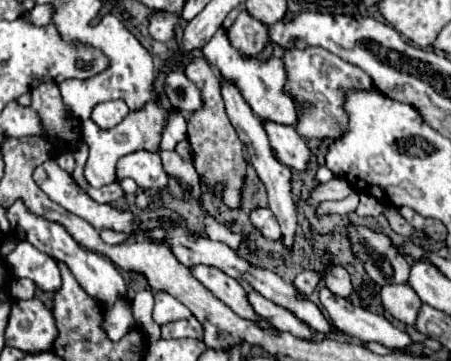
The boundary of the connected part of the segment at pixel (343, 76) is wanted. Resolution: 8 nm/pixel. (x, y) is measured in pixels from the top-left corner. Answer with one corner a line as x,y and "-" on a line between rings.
308,47
304,51
300,49
288,49
282,57
286,71
288,71
288,81
286,81
286,89
302,101
312,103
312,109
302,111
300,121
296,125
296,131
310,139
334,139
334,133
340,131
340,135
344,135
344,127
348,127
348,115
344,115
344,95
348,95
348,91
370,91
376,89
372,79
368,79
368,75
364,75
364,71
360,71
360,67
340,59
338,55
332,55
330,51
322,49
322,47

